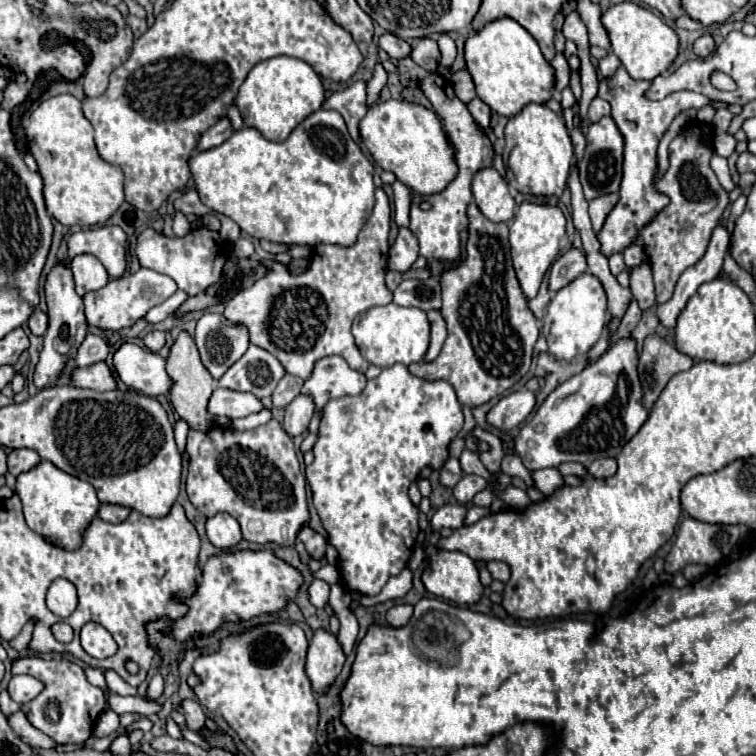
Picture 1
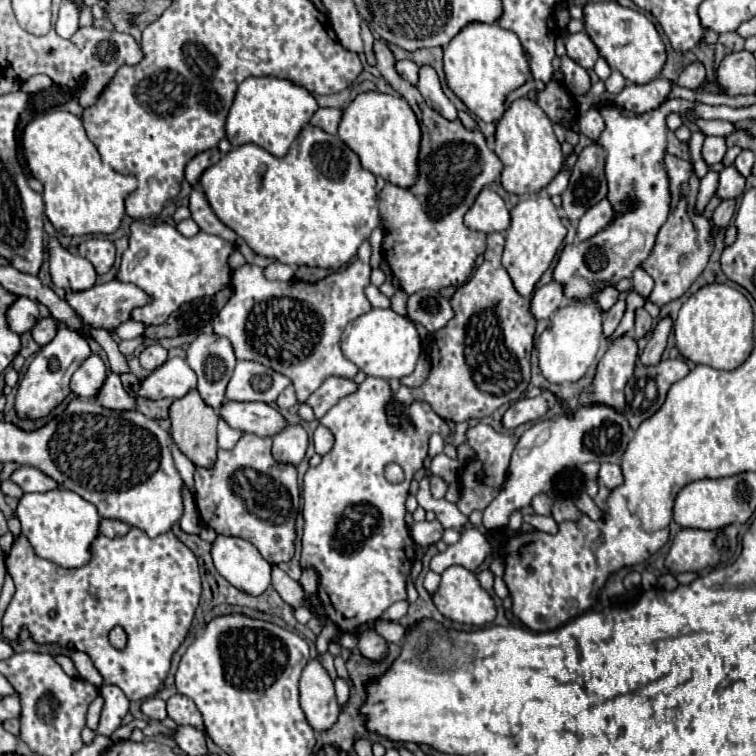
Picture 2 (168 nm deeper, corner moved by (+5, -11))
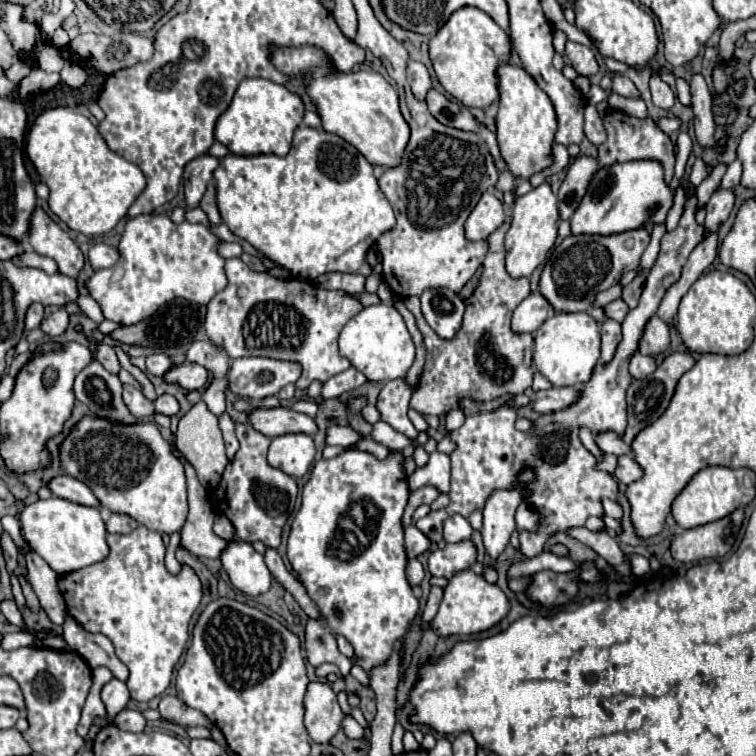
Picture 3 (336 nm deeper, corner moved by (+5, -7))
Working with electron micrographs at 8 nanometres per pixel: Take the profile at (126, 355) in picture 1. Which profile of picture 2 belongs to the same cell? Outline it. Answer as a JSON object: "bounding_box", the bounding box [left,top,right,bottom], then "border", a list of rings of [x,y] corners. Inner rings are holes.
{"bounding_box":[134,357,196,401],"border":[[[172,357],[162,367],[152,371],[150,377],[138,381],[134,389],[140,397],[156,401],[162,397],[180,399],[194,387],[196,387],[196,373],[190,369],[190,365],[184,359]]]}

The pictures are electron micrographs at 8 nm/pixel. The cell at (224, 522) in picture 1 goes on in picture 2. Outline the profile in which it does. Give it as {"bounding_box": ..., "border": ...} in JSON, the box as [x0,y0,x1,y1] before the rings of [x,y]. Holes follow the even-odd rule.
{"bounding_box":[212,535,270,595],"border":[[[218,535],[212,545],[212,559],[218,573],[248,595],[262,595],[270,587],[270,563],[258,555],[250,541]]]}

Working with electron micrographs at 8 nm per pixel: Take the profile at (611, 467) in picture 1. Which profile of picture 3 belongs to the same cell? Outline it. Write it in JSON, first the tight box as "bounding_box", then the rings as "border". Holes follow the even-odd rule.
{"bounding_box":[614,455,642,485],"border":[[[620,455],[620,457],[618,457],[616,471],[614,471],[614,477],[616,477],[620,483],[628,485],[628,483],[632,483],[632,481],[636,481],[636,479],[642,477],[642,469],[638,467],[638,463],[634,461],[632,455]]]}

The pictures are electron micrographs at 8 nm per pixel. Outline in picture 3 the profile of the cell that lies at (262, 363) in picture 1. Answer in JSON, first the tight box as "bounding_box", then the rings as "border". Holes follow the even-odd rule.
{"bounding_box":[230,357,300,401],"border":[[[242,357],[232,361],[230,391],[242,399],[260,401],[278,395],[278,391],[288,383],[296,383],[300,371],[298,363],[266,357]]]}

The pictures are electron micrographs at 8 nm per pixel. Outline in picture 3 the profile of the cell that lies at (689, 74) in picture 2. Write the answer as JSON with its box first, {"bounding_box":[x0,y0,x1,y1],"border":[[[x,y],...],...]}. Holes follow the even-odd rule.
{"bounding_box":[690,73,714,147],"border":[[[700,73],[692,75],[690,79],[690,91],[692,91],[692,111],[694,111],[694,131],[698,137],[698,143],[702,147],[712,145],[714,135],[714,119],[712,119],[712,93]]]}

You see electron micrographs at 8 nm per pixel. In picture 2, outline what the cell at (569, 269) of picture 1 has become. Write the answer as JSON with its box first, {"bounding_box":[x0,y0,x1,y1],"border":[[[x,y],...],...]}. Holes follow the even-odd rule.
{"bounding_box":[530,281,564,319],"border":[[[550,281],[548,285],[540,287],[534,291],[532,295],[532,303],[530,303],[530,313],[534,315],[534,319],[548,319],[556,309],[562,307],[564,301],[564,293],[562,293],[562,285]]]}

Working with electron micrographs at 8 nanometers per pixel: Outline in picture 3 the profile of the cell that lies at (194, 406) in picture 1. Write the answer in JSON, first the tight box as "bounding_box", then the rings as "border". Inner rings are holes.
{"bounding_box":[176,401,228,489],"border":[[[204,401],[194,403],[192,409],[186,415],[182,415],[182,419],[178,423],[178,431],[176,431],[176,447],[194,465],[200,483],[206,489],[214,489],[218,485],[218,479],[222,477],[222,471],[228,463],[228,457],[224,451],[224,439],[222,439],[222,433],[218,429],[216,415],[208,411]]]}

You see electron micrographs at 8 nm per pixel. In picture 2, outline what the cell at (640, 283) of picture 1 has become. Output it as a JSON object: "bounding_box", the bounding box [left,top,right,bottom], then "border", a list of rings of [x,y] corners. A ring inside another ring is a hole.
{"bounding_box":[634,309,654,339],"border":[[[638,309],[638,311],[636,311],[636,329],[634,329],[634,337],[636,337],[636,339],[646,337],[646,335],[652,331],[652,327],[654,327],[652,321],[654,321],[654,319],[648,315],[648,311]]]}

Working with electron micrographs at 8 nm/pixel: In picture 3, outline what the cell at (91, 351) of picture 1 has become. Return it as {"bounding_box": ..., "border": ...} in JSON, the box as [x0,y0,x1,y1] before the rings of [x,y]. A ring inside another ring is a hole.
{"bounding_box":[74,359,136,423],"border":[[[96,359],[76,375],[74,395],[98,417],[106,417],[120,423],[136,421],[122,403],[122,383],[118,375],[106,371]]]}

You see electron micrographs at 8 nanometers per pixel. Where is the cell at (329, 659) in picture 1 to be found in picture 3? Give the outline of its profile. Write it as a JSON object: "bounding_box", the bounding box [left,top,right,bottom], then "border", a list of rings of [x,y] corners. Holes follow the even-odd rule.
{"bounding_box":[304,681,342,743],"border":[[[312,681],[308,683],[304,697],[304,723],[314,743],[328,743],[342,723],[342,709],[336,701],[336,693],[328,683]]]}

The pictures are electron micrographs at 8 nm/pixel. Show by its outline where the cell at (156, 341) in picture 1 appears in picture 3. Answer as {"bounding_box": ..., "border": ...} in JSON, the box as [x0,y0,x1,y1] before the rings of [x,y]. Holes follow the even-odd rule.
{"bounding_box":[146,353,172,377],"border":[[[154,353],[154,355],[146,357],[146,369],[148,369],[148,373],[152,373],[156,377],[162,377],[170,367],[172,367],[172,361],[166,353]]]}

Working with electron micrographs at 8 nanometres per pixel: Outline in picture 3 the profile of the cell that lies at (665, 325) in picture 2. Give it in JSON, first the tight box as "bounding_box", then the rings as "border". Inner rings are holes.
{"bounding_box":[630,351,656,379],"border":[[[638,351],[634,353],[634,357],[630,361],[630,375],[632,377],[636,377],[636,379],[648,377],[648,375],[654,373],[654,369],[656,369],[656,359],[654,357],[644,357]]]}

